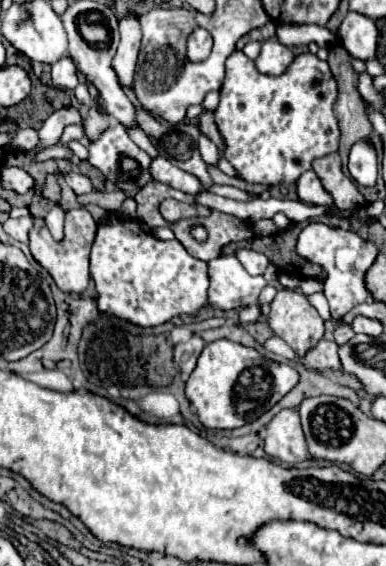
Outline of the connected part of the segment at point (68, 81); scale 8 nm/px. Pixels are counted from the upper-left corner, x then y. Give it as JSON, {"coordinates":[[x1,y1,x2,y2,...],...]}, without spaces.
{"coordinates":[[69,58,57,60,53,64,51,76,53,76,53,86,63,88,63,90,73,90,79,84,79,80,77,80,77,68,75,68,75,64]]}

